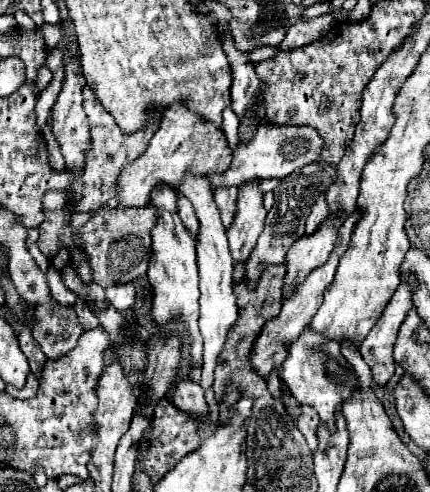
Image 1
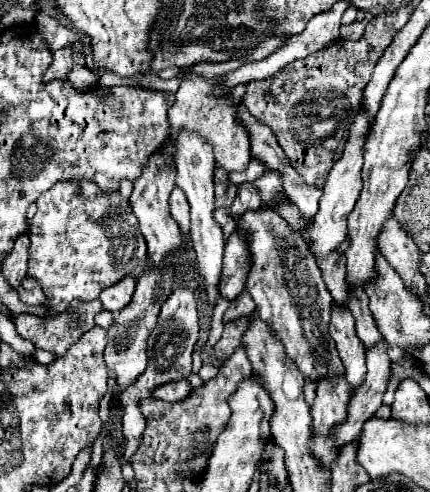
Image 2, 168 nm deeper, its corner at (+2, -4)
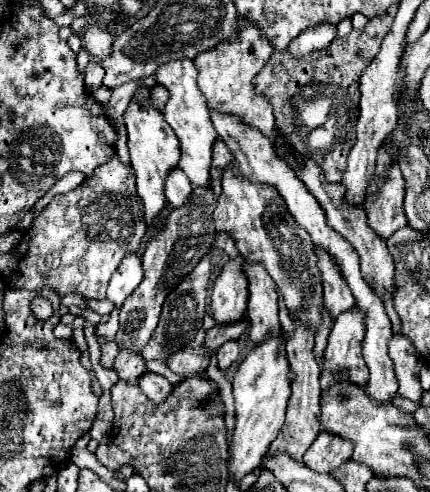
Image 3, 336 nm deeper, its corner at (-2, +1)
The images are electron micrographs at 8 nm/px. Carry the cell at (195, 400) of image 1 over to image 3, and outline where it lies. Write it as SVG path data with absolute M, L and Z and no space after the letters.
M146 372L140 382L138 382L138 388L152 400L152 402L162 402L170 392L172 392L172 386L170 382L160 376L160 374L152 374L152 372Z

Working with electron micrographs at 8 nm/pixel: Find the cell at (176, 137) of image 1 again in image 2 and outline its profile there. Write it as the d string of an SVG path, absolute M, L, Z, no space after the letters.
M188 75L178 93L176 93L176 103L168 109L168 121L170 121L170 135L162 143L160 151L164 155L174 155L176 157L176 139L180 131L190 131L190 133L200 133L212 147L214 147L214 161L216 167L224 167L224 171L234 173L234 171L244 171L248 161L250 161L250 141L244 131L244 127L238 125L236 121L236 107L226 101L226 95L216 97L214 91L216 79L202 79L196 75Z

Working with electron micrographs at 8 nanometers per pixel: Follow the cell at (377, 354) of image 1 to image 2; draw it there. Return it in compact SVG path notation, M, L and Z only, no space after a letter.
M378 341L366 349L368 373L362 387L358 387L350 399L348 419L336 429L338 447L354 441L360 435L364 421L368 421L372 413L382 407L382 397L386 393L386 387L392 375L390 363L392 361L388 357L388 343Z

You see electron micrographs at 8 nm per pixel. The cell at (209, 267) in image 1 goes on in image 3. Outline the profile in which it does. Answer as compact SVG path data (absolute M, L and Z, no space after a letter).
M172 60L164 66L158 66L154 72L156 84L164 86L170 92L170 98L166 106L162 108L162 114L166 122L172 126L180 140L180 162L178 166L184 170L184 174L190 178L192 184L208 184L210 182L210 162L212 162L212 144L216 140L216 130L208 118L208 106L206 98L198 88L198 70L192 60Z

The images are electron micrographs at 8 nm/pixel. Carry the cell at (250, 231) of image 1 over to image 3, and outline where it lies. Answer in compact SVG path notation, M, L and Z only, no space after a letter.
M242 256L230 260L222 274L216 278L212 288L212 318L216 324L240 322L246 314L248 302L248 280L242 272Z

